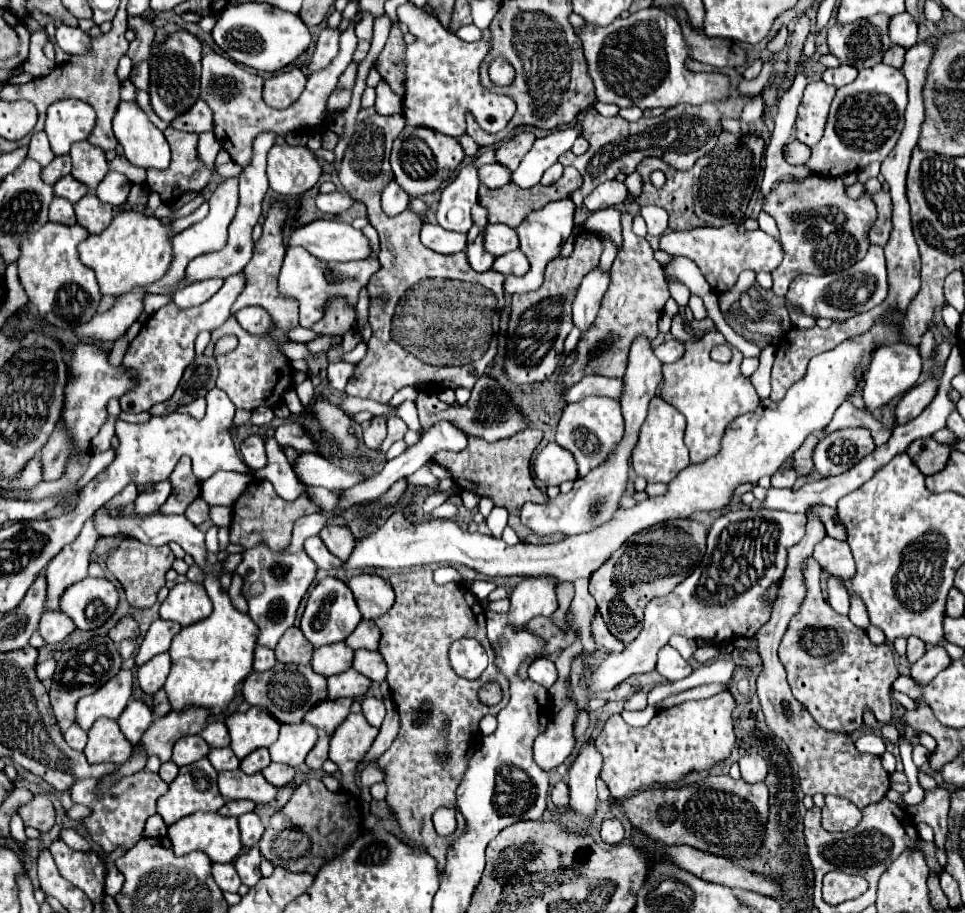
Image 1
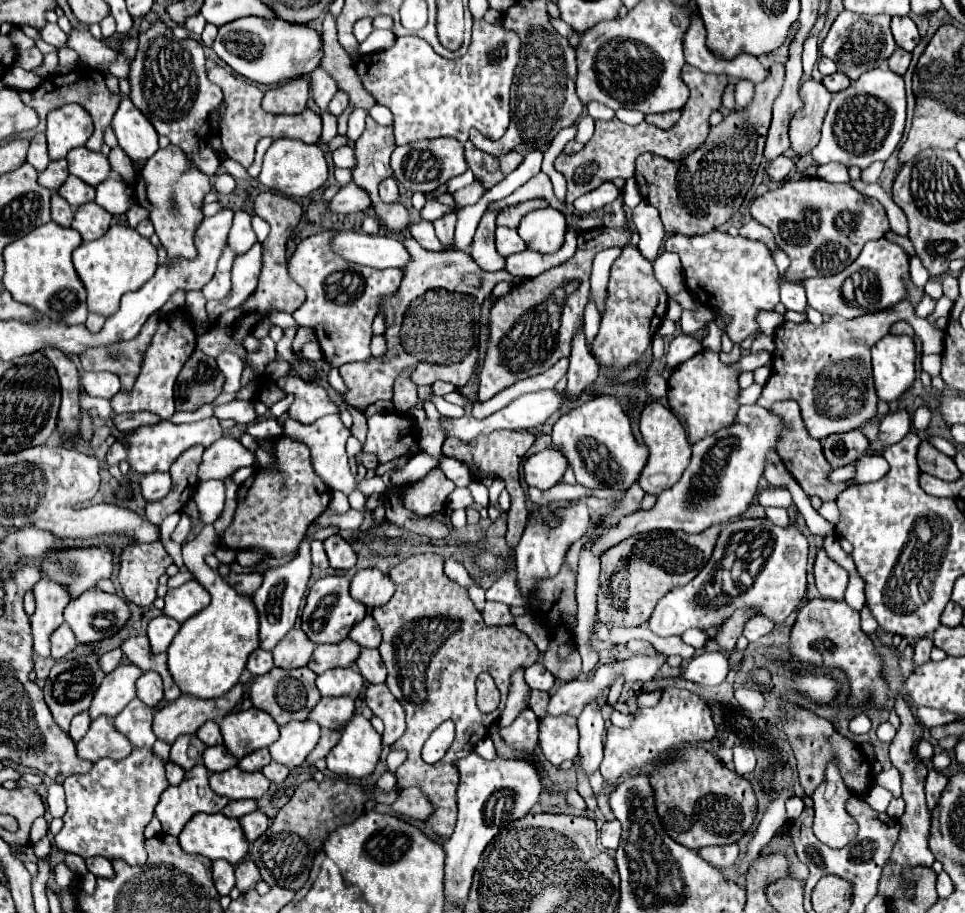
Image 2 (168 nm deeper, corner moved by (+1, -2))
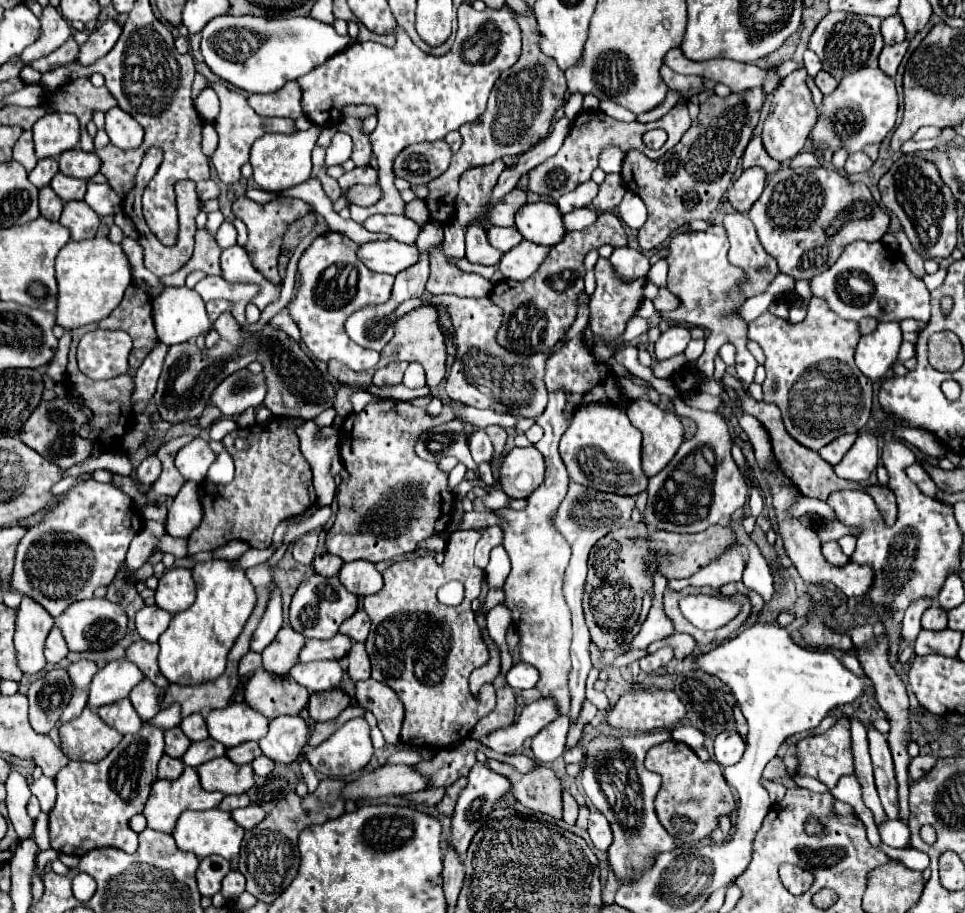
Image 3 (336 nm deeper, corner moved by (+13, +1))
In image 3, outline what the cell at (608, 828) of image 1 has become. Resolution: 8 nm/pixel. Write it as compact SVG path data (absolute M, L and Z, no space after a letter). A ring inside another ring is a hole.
M594 811L588 819L588 833L590 833L590 839L594 843L596 849L600 851L606 851L612 843L612 829L610 829L610 823L606 817L600 815L600 811Z

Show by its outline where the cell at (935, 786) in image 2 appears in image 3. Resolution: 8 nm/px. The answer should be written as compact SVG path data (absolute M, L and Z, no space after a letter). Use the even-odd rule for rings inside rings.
M918 755L910 761L910 779L920 779L922 775L926 775L932 767L934 767L936 759L932 755Z

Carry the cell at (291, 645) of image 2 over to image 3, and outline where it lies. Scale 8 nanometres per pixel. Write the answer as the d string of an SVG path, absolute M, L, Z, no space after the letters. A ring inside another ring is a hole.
M282 627L276 639L262 651L262 665L276 675L286 675L298 663L298 653L304 643L306 639L292 627Z

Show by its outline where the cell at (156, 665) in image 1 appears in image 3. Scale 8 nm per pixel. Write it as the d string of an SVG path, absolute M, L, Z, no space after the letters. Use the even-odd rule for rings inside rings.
M142 679L142 683L138 683L138 687L134 687L130 691L130 701L142 721L152 719L160 711L158 689L150 679Z

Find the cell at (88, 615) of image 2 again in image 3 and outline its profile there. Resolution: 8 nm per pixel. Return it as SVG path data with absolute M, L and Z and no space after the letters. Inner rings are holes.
M92 597L72 603L62 615L58 615L58 619L54 619L54 623L60 627L70 651L100 651L100 649L108 649L110 645L114 645L118 639L126 635L128 621L122 605L112 603L108 599Z

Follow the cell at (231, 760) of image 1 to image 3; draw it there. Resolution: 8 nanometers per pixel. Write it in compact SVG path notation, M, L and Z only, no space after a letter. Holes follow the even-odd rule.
M204 739L204 741L198 741L198 743L192 743L186 751L186 755L182 757L182 761L190 767L200 767L202 763L208 763L216 757L224 757L226 753L226 747L214 739Z

